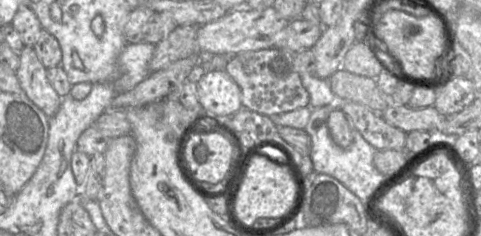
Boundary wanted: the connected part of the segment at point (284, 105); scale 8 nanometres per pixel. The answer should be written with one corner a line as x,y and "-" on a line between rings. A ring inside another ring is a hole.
272,47
229,57
225,71
241,90
242,109
272,117
309,106
309,94
294,68
294,54
286,49

